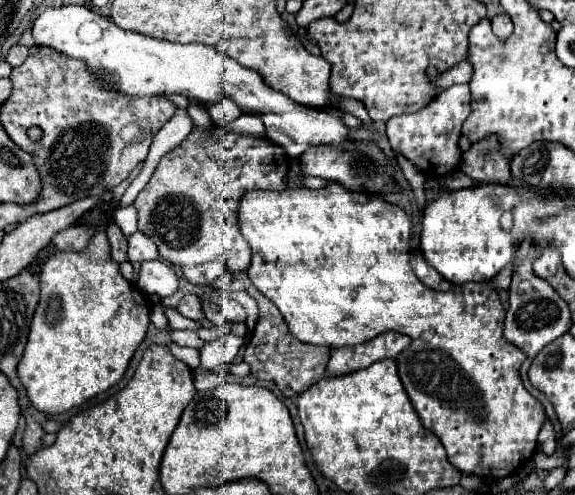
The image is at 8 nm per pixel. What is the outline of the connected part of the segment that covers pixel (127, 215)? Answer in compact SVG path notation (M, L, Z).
M132 205L124 207L124 209L118 209L114 213L114 223L122 229L122 233L128 237L136 231L136 209Z

